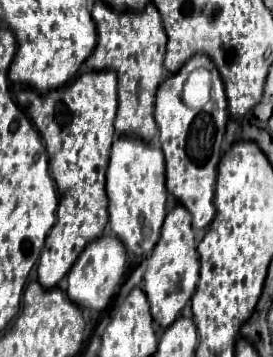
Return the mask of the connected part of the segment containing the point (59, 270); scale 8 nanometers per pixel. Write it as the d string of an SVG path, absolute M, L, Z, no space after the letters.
M100 71L84 73L74 83L56 89L54 93L38 95L32 89L20 89L16 95L18 105L28 113L28 119L44 141L48 167L60 195L56 223L46 237L38 263L38 281L44 289L58 287L84 247L98 239L108 223L104 175L114 141L114 117L118 109L116 93L116 73Z

